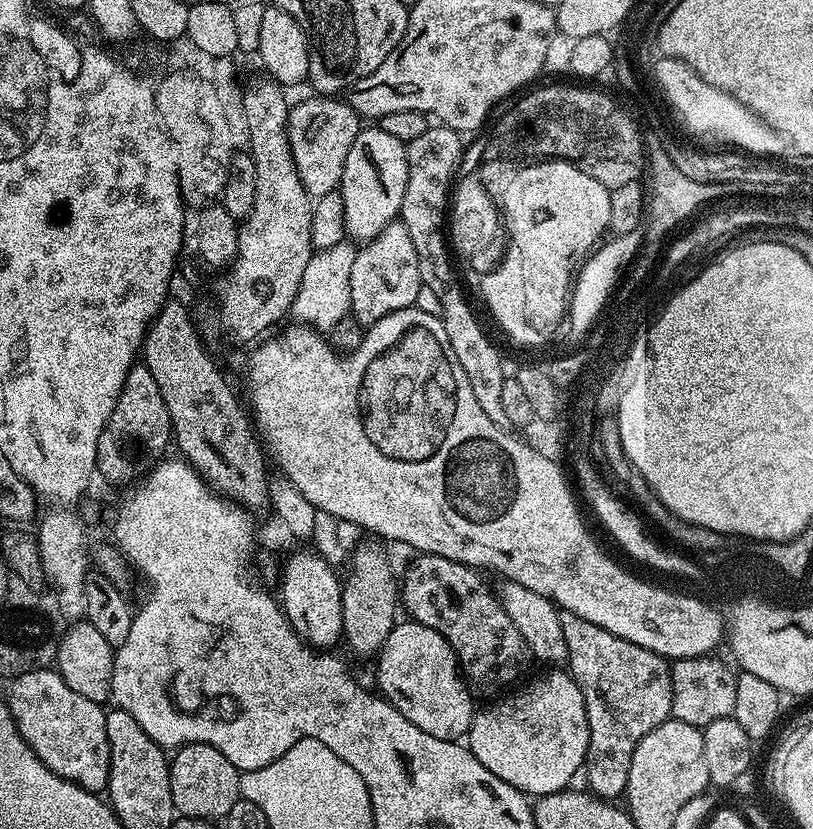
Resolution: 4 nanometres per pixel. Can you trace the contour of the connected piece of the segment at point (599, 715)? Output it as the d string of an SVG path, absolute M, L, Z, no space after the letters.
M560 612L562 634L568 650L568 672L575 678L586 702L590 742L582 776L588 779L587 791L602 801L615 801L628 791L630 762L638 742L671 717L673 684L669 661L644 647L618 638L578 614Z

